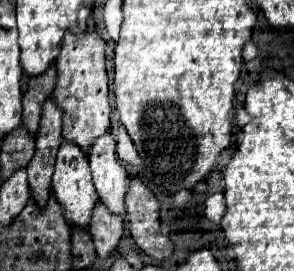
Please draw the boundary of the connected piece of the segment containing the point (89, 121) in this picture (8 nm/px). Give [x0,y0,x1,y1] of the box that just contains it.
[54,28,110,152]

